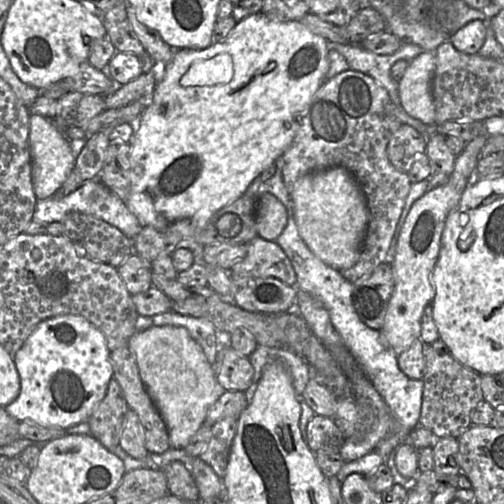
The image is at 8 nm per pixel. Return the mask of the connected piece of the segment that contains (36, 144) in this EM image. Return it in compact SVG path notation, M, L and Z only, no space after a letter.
M31 114L29 118L29 148L32 158L32 181L38 200L51 197L59 191L74 168L69 140L55 127L50 118Z

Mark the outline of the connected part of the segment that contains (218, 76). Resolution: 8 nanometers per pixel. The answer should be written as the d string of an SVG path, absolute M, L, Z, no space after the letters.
M219 53L212 58L195 62L191 65L181 84L219 85L228 83L233 76L233 61L228 53Z

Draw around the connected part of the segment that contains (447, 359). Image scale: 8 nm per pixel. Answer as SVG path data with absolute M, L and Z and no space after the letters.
M424 343L423 353L426 361L424 390L419 425L437 437L457 438L471 426L471 417L477 405L484 400L480 375L463 365L451 354L440 355L431 344Z

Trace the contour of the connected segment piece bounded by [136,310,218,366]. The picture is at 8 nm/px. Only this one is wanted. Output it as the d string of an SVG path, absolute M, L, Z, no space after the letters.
M168 311L152 316L139 315L136 321L136 331L144 331L153 326L181 326L188 330L193 339L201 346L208 362L215 365L218 345L215 326L205 318L198 318Z

